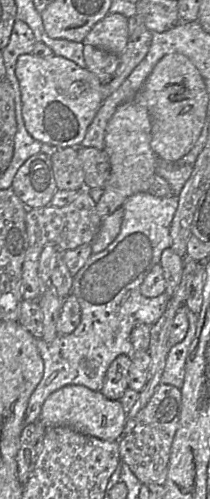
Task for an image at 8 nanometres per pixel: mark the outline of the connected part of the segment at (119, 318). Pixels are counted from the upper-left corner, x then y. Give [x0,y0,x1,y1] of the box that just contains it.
[24,192,178,425]

